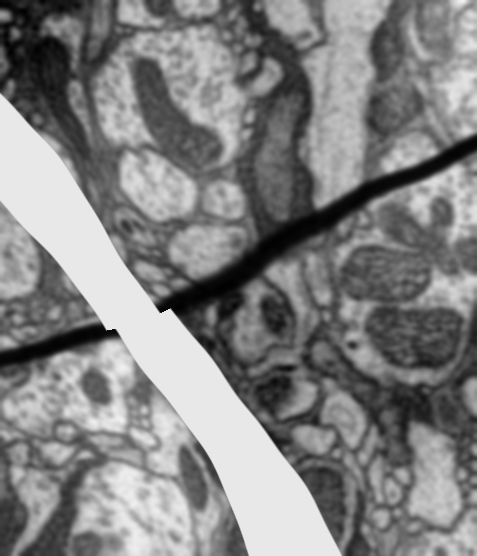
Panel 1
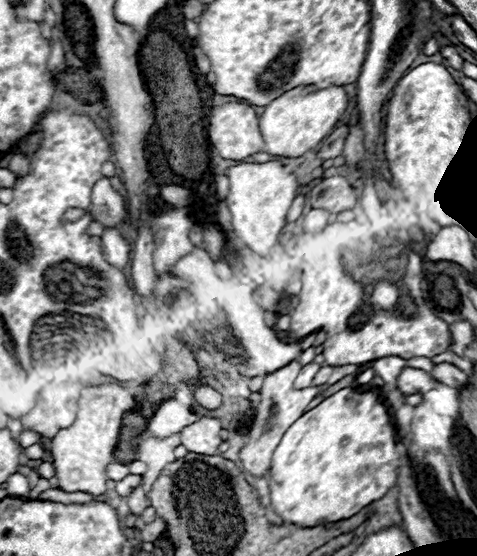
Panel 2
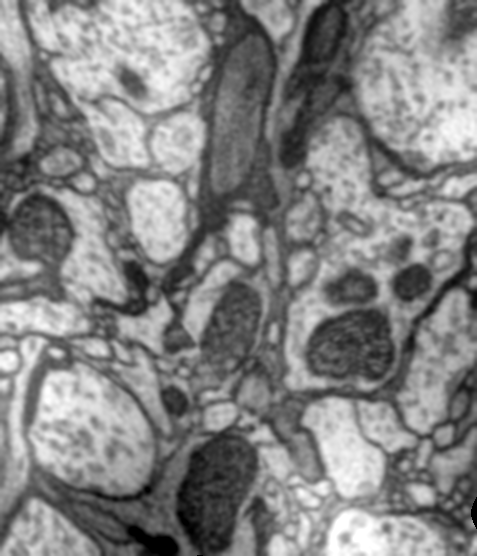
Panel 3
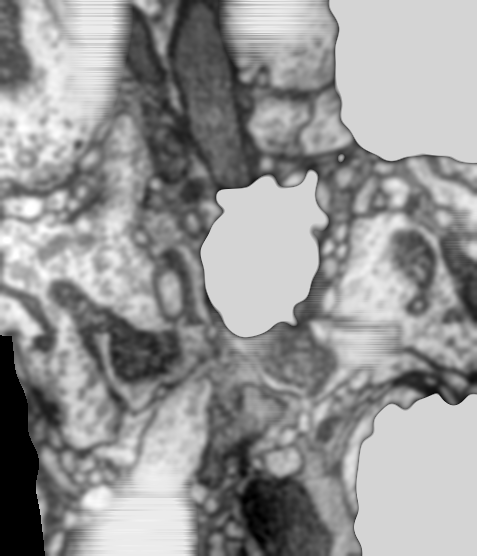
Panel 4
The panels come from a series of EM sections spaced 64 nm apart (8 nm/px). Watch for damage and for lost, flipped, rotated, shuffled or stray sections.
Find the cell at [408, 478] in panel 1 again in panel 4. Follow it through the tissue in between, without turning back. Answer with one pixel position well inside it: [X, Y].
[198, 492]

